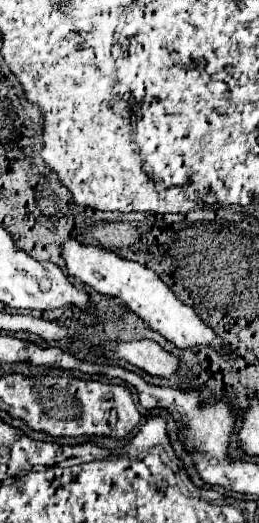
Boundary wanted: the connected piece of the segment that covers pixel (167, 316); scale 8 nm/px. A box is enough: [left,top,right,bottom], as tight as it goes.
[61,240,223,348]

